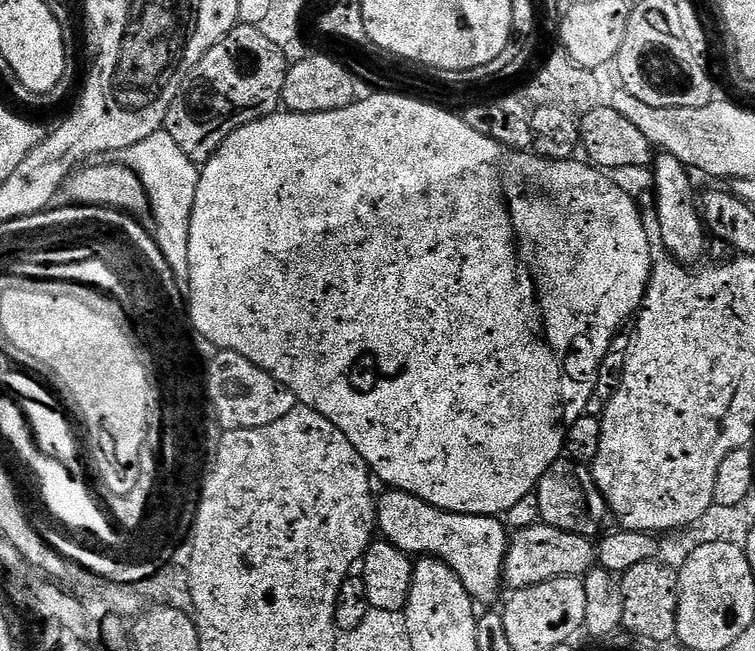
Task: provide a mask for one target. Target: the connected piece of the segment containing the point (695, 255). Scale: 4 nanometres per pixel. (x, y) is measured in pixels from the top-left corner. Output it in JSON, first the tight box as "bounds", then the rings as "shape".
{"bounds":[651,151,706,266],"shape":[[[661,151],[651,165],[651,172],[652,180],[656,183],[656,216],[660,219],[660,236],[668,247],[665,249],[689,266],[703,261],[706,256],[706,228],[702,223],[701,209],[692,208],[692,180],[688,177],[691,176],[690,169],[674,158],[674,154]]]}

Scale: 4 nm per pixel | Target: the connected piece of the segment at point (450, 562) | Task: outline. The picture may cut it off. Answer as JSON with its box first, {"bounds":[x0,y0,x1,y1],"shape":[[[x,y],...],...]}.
{"bounds":[376,490,510,606],"shape":[[[388,490],[385,493],[376,505],[378,532],[383,539],[413,557],[446,562],[446,566],[462,578],[462,586],[466,586],[472,599],[481,605],[492,606],[496,599],[501,599],[500,579],[504,576],[504,559],[508,560],[510,556],[508,532],[504,529],[503,519],[442,512],[409,492]]]}

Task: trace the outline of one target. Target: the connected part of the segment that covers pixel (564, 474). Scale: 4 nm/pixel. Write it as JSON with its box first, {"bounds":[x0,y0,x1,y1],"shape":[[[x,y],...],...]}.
{"bounds":[534,458,614,538],"shape":[[[561,458],[555,464],[550,466],[550,470],[546,470],[546,474],[540,479],[540,485],[536,488],[534,493],[534,501],[540,507],[539,519],[543,523],[554,526],[563,532],[573,532],[579,536],[586,536],[589,538],[596,538],[596,535],[607,526],[608,523],[613,523],[614,517],[611,508],[608,507],[607,501],[604,500],[604,495],[600,490],[594,478],[592,477],[591,467],[580,464],[575,464],[569,458]]]}

